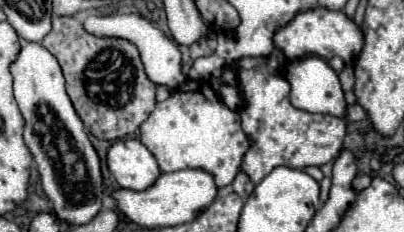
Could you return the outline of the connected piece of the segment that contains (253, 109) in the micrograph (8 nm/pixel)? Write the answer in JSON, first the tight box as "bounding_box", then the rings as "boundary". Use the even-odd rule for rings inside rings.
{"bounding_box":[235,48,345,184],"boundary":[[[275,48],[269,56],[241,58],[235,62],[239,88],[243,94],[243,106],[239,108],[241,128],[249,140],[241,170],[255,184],[259,184],[277,166],[303,170],[307,166],[323,166],[335,160],[345,138],[345,122],[341,118],[331,114],[311,114],[291,106],[289,82],[281,72],[285,62],[287,58],[279,48]]]}

